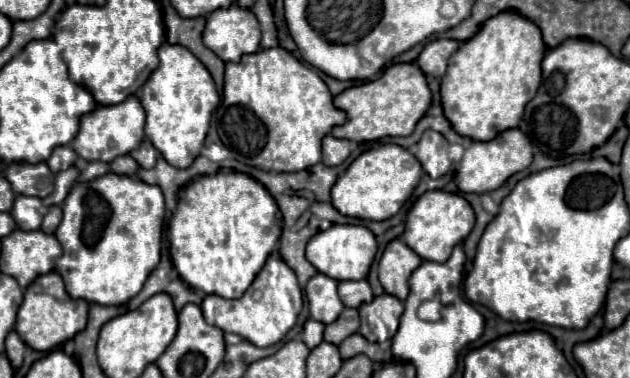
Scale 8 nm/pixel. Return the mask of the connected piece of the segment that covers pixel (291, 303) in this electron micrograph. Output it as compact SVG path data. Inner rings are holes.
M271 256L263 270L257 274L249 290L237 298L227 300L221 296L205 296L201 310L207 324L221 328L223 332L239 334L241 338L249 340L255 346L273 346L277 344L297 322L297 314L303 307L303 294L297 282L295 272L279 258Z

